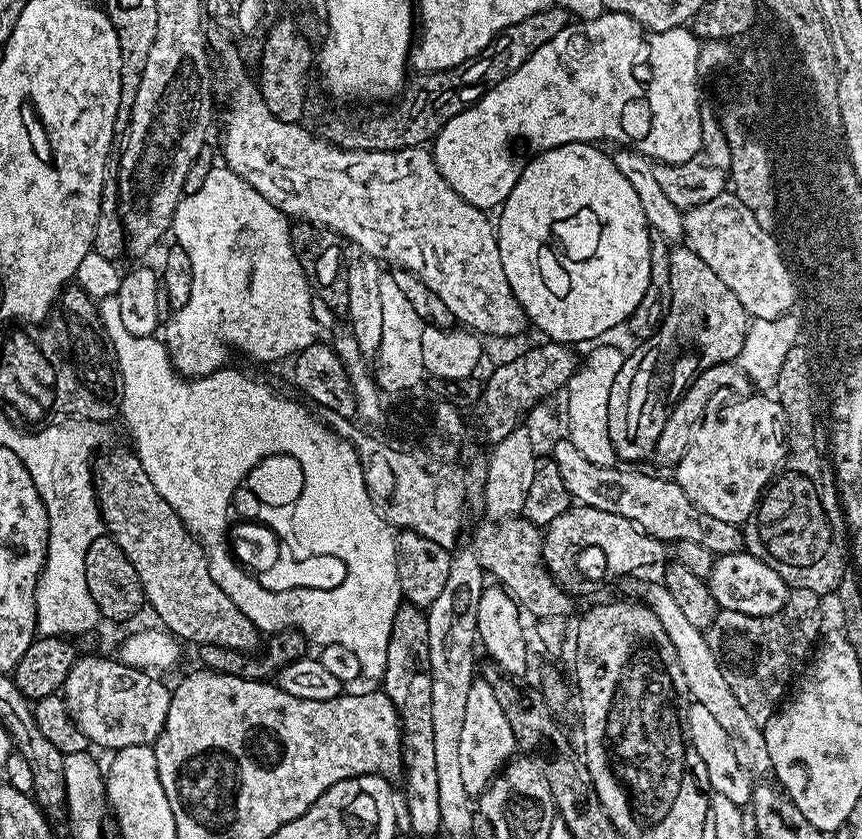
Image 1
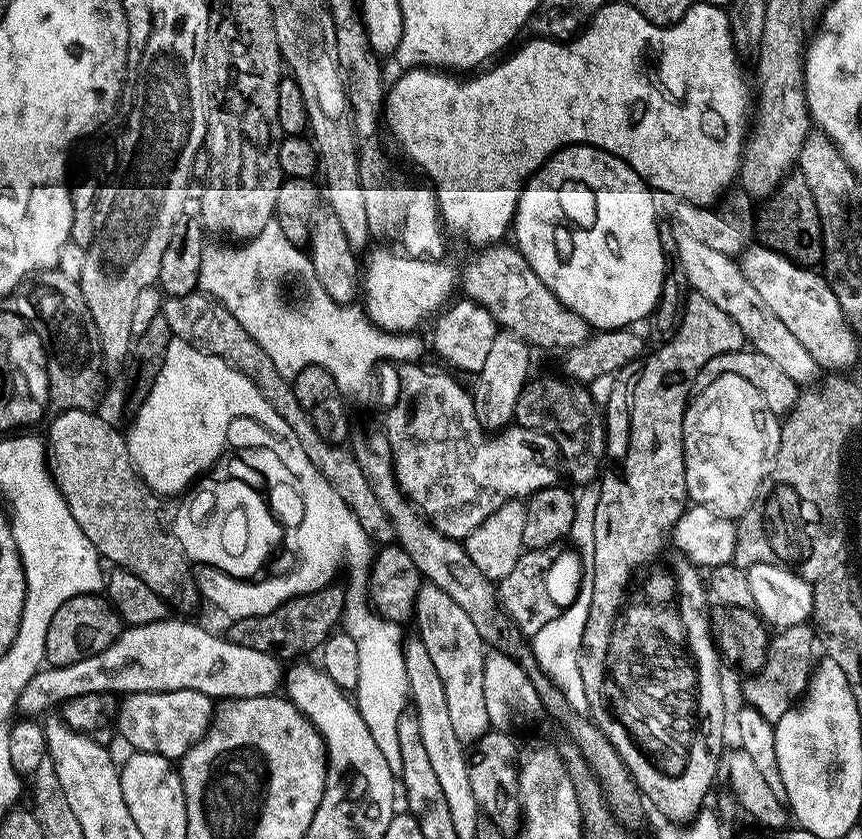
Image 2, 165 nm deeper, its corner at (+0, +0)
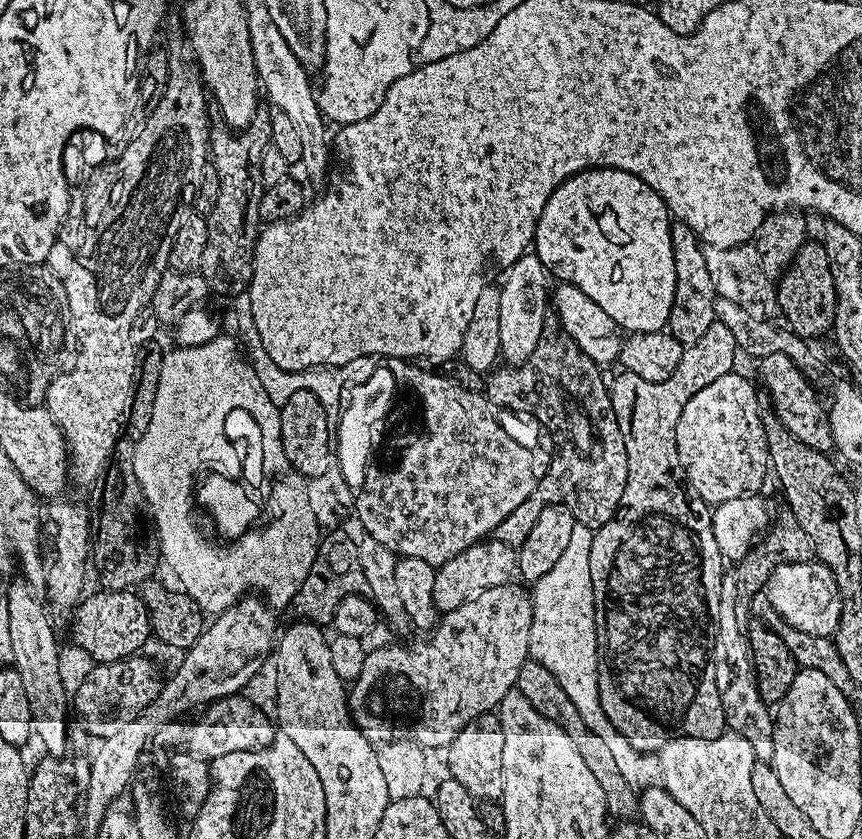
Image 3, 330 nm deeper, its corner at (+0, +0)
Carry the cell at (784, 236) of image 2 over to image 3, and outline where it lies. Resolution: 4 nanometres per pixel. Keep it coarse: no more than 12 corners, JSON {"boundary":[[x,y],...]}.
{"boundary":[[805,242],[776,289],[798,338],[834,322],[836,291],[823,243]]}

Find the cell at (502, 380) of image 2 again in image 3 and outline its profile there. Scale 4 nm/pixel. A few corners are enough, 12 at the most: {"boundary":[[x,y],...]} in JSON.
{"boundary":[[529,250],[499,285],[500,360],[534,353],[550,312],[550,273]]}

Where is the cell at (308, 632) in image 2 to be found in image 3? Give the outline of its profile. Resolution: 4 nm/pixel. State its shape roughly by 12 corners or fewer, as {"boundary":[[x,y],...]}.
{"boundary":[[319,541],[292,597],[301,621],[328,626],[340,600],[368,592],[359,546]]}

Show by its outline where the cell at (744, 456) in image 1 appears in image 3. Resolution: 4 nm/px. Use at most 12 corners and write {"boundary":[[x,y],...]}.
{"boundary":[[733,370],[678,418],[689,489],[708,506],[770,472],[758,388]]}

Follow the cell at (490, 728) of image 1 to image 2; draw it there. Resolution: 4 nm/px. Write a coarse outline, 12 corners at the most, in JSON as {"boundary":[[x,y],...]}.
{"boundary":[[421,583],[415,631],[464,746],[490,731],[486,645],[445,591]]}

